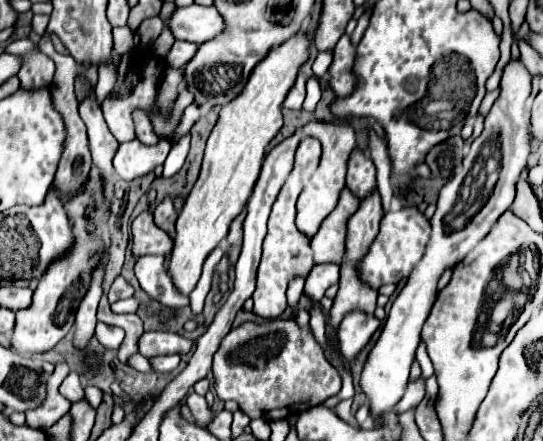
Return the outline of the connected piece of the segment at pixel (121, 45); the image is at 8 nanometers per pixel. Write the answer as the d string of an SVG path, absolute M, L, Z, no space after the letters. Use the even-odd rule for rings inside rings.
M127 27L113 29L113 51L123 55L133 47L133 33Z

